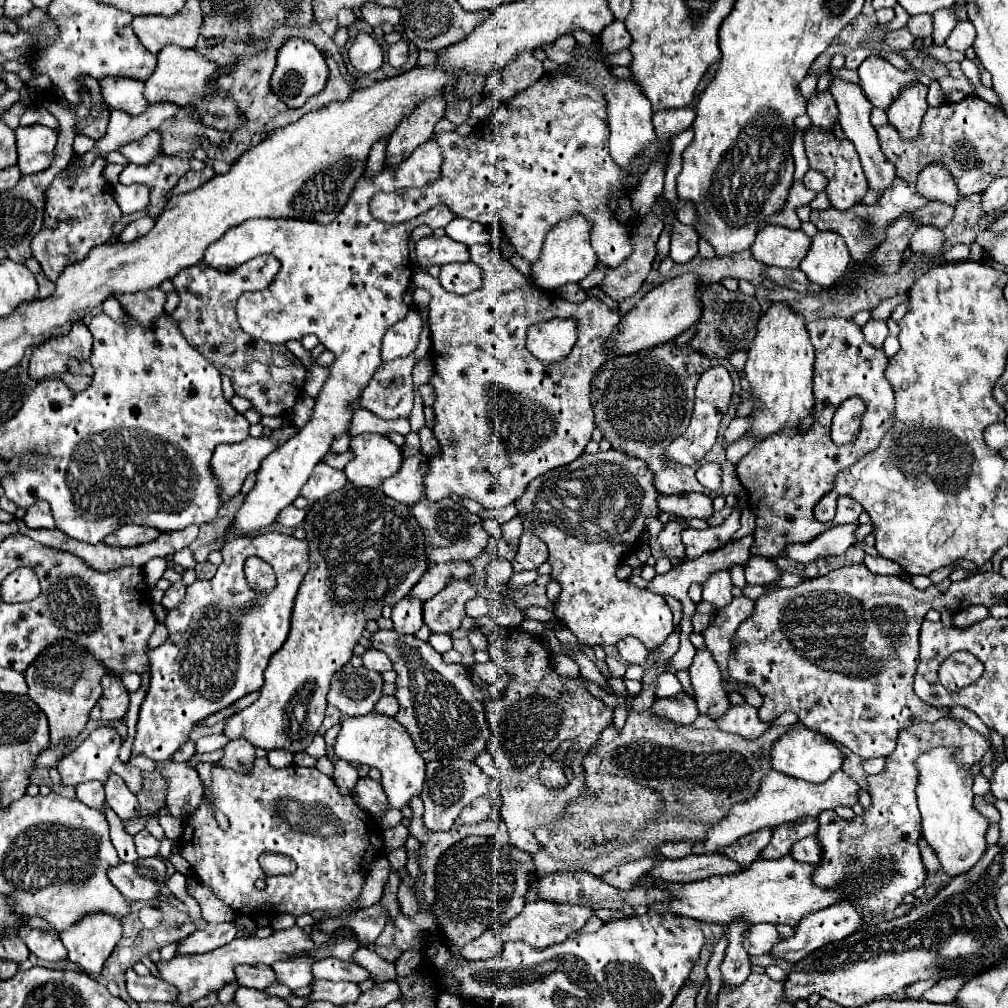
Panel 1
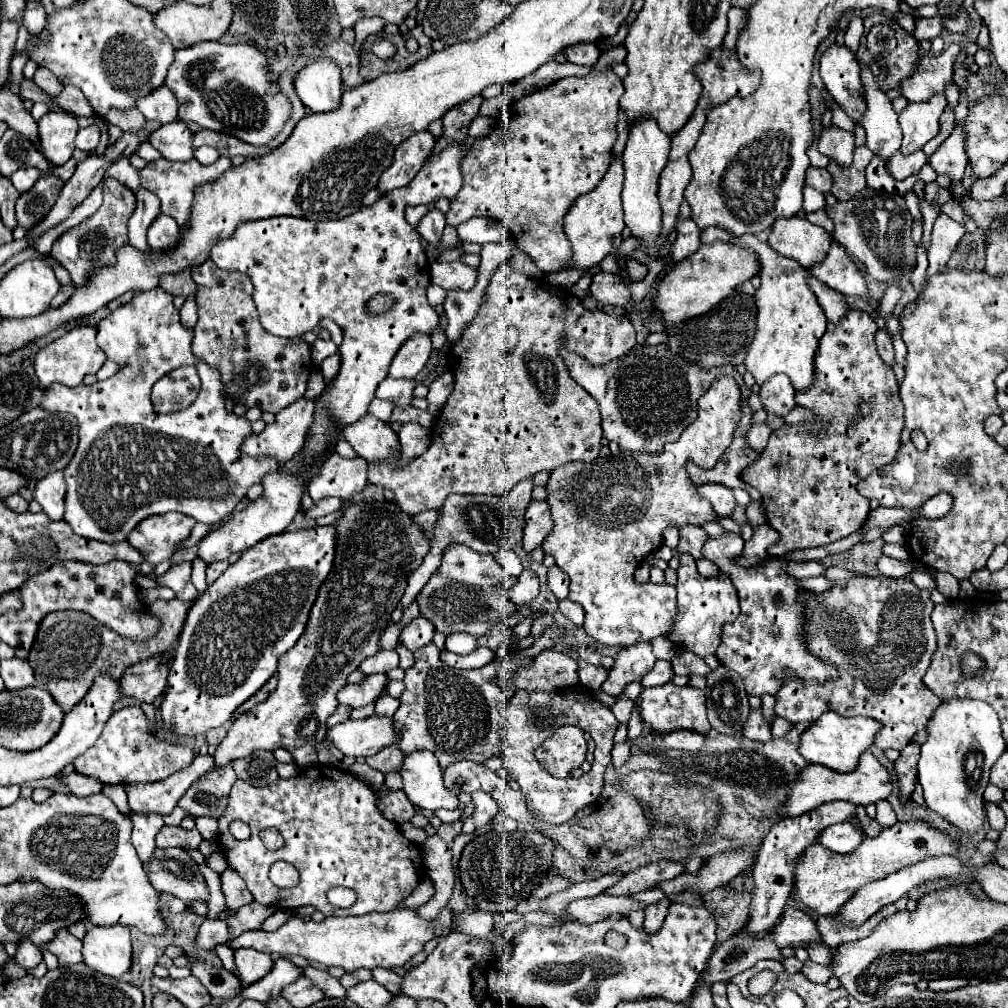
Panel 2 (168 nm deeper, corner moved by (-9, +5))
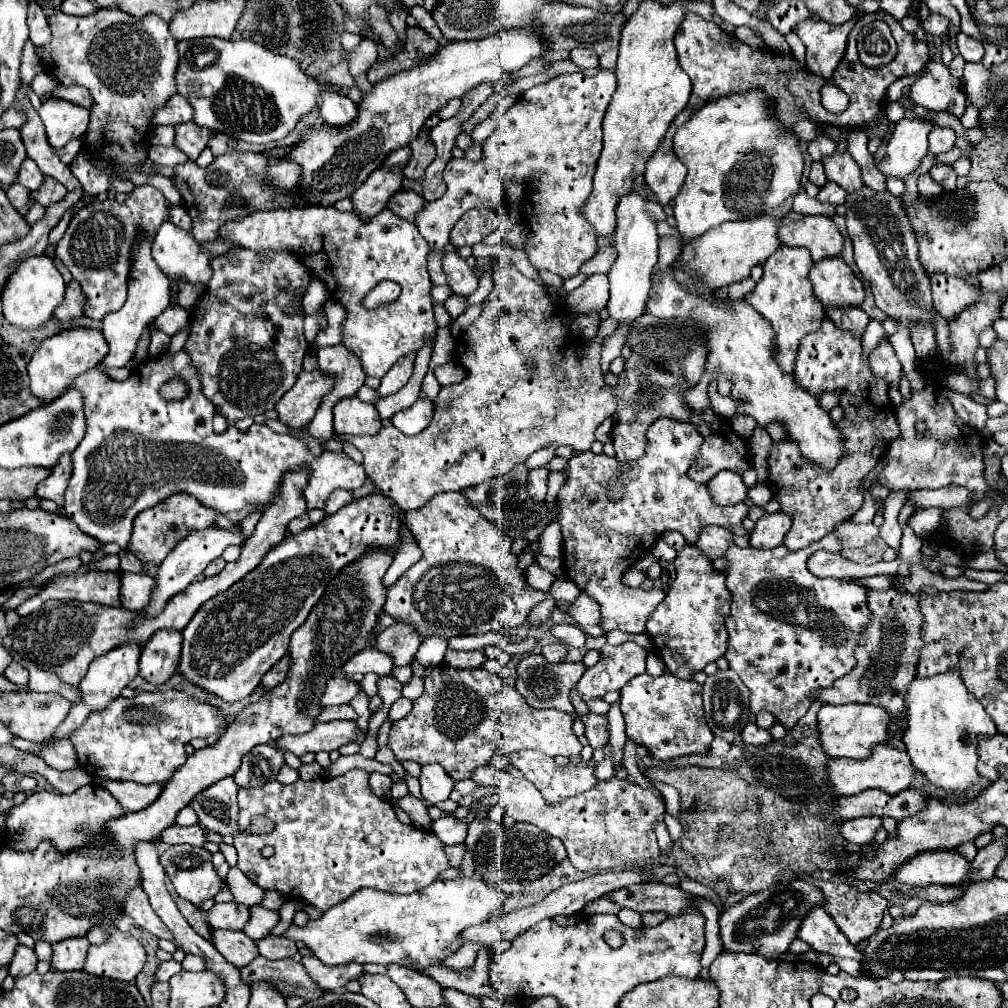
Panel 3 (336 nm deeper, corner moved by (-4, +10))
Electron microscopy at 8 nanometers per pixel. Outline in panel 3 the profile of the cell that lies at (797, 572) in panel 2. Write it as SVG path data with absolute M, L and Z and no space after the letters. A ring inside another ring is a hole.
M819 550L811 554L807 560L807 568L817 578L861 578L861 576L875 576L875 566L853 564L845 560L841 554L833 554L827 550Z

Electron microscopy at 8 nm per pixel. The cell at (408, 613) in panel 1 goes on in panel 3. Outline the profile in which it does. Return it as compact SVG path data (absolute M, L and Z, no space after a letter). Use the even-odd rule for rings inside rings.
M395 622L393 626L377 634L375 648L391 654L395 660L395 666L407 666L413 660L421 642L423 638L415 632L415 628L411 628L411 624Z

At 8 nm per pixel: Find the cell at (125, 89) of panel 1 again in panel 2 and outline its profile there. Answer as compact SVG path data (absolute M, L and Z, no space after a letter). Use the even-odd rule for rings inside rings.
M160 87L160 89L154 89L148 97L140 99L138 105L136 105L144 117L148 121L158 121L160 125L166 125L166 123L174 123L178 121L178 99L174 97L174 93L168 89L168 87Z

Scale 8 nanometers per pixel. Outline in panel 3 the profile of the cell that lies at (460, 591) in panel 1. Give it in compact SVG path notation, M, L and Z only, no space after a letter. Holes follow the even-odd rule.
M443 492L433 496L423 508L405 512L405 518L419 548L423 550L423 558L413 564L391 588L387 588L383 612L391 614L397 622L411 624L423 638L433 634L441 638L485 632L505 634L507 630L523 624L531 608L545 600L545 594L531 588L525 574L519 572L517 556L511 554L511 538L471 508L461 492Z

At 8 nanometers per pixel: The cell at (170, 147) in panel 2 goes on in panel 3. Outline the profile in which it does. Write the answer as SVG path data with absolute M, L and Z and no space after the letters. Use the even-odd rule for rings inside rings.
M193 122L175 126L175 146L187 154L189 160L197 160L201 150L207 146L211 132L207 128L199 128Z

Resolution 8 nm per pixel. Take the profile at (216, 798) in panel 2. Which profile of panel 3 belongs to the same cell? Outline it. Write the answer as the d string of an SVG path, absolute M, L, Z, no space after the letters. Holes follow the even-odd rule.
M223 778L205 788L191 800L191 808L199 816L199 822L217 834L237 832L237 784L233 778Z

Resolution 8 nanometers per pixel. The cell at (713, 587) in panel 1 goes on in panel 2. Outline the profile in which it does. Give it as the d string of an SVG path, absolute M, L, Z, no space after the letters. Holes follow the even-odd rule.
M688 553L679 554L678 567L678 611L674 615L672 631L668 639L684 651L696 653L700 659L714 655L720 645L720 633L724 623L732 623L738 617L738 593L728 575L720 573L718 577L706 579L697 571L696 561Z

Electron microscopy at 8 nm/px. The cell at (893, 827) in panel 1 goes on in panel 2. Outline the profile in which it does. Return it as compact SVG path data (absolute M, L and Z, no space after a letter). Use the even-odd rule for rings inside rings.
M910 743L894 763L894 771L896 771L898 783L900 783L900 799L908 799L914 791L914 783L916 783L916 777L918 777L916 775L918 753L920 753L920 747Z

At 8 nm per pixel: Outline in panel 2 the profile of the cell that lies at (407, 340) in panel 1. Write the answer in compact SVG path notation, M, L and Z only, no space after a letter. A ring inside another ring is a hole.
M414 337L412 341L404 343L404 349L400 353L396 353L392 365L390 365L390 377L394 379L412 379L416 377L422 367L426 365L428 357L430 357L432 345L430 345L430 337Z

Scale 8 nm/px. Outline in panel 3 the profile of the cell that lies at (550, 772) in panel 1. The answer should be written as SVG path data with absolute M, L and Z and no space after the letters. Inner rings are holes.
M425 666L425 692L413 700L411 712L393 722L387 746L399 762L437 762L453 780L469 778L471 770L489 764L495 754L541 750L547 756L581 754L573 734L573 718L561 710L535 710L523 696L501 684L495 672L485 668L457 670L451 666Z

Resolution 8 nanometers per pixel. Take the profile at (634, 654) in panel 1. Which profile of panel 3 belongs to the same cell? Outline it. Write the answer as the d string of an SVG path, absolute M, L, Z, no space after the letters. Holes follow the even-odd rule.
M625 642L619 646L605 644L601 648L601 658L593 668L585 670L577 690L585 700L605 696L611 690L621 690L631 678L645 672L647 650L635 642Z

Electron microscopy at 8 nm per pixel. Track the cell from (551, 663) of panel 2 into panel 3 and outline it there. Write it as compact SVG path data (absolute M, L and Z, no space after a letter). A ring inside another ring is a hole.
M559 642L543 646L543 658L547 658L549 664L561 664L565 662L565 656L567 656L567 648Z

